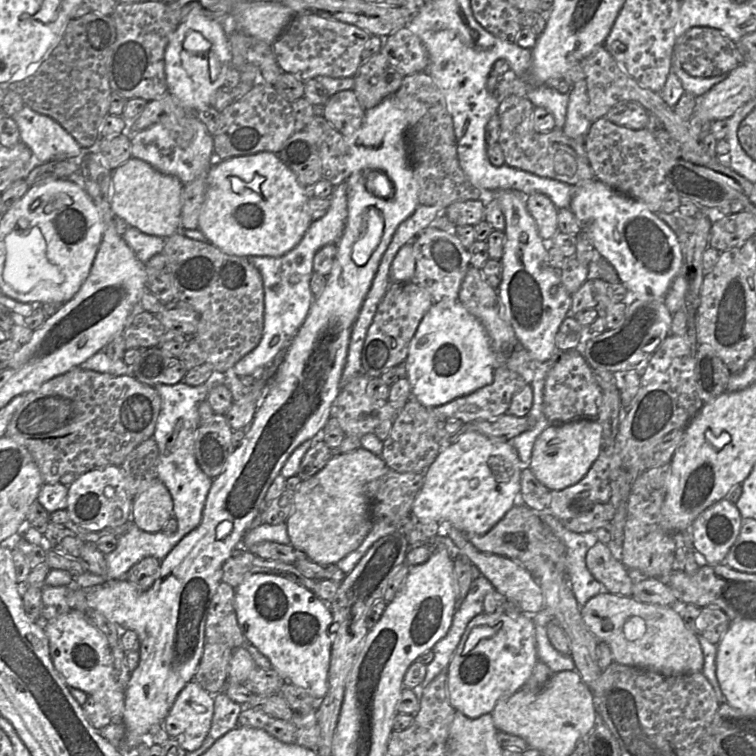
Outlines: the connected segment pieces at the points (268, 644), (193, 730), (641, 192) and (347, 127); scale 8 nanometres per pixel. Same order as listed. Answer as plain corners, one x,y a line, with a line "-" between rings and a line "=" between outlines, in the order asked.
255,573
235,588
234,608
246,638
271,662
286,683
306,689
317,700
328,692
333,616
329,605
313,591
288,578
=
192,680
180,691
163,723
169,737
192,752
200,748
207,737
213,715
214,695
=
601,117
591,124
584,137
584,148
596,179
643,202
653,212
661,210
669,192
666,162
658,141
646,127
631,129
=
352,89
343,90
330,96
322,116
344,137
348,137
362,126
365,110

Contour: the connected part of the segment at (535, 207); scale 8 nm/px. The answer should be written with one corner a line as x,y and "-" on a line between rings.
534,193
526,197
526,206
534,218
539,236
546,242
558,232
558,208
549,197
541,193

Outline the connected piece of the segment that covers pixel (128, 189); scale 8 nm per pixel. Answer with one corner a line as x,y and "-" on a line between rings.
131,157
112,173
112,209
118,217
128,223
129,227
166,239
182,230
183,189
184,184
176,176
164,174
149,163

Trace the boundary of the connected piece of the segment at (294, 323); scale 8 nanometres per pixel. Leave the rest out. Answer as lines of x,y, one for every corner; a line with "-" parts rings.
342,182
333,189
330,196
331,204
326,215
311,223
301,241
291,251
281,257
249,256
249,262
261,273
264,287
264,329
260,343
251,352
241,358
231,369
231,373
242,379
254,379
256,375
274,363
285,352
296,333
306,320
314,301
310,288
313,275
313,259
316,252
325,245
336,244
340,240
348,217
347,184

